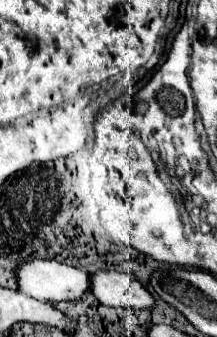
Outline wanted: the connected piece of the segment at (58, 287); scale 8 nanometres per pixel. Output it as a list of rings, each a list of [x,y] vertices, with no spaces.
[[[38,259],[32,263],[24,263],[16,271],[20,291],[42,301],[78,301],[88,293],[88,279],[86,271],[76,267]]]

